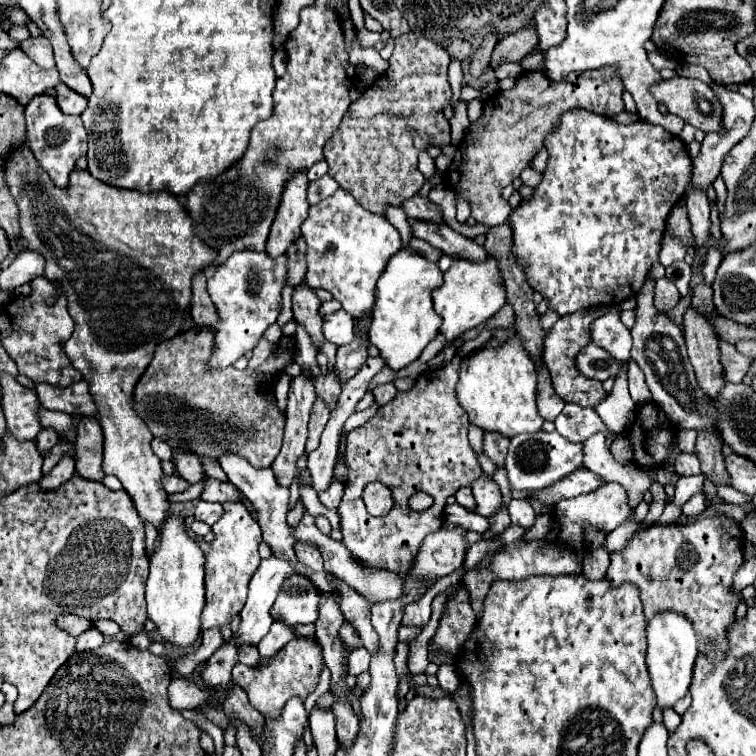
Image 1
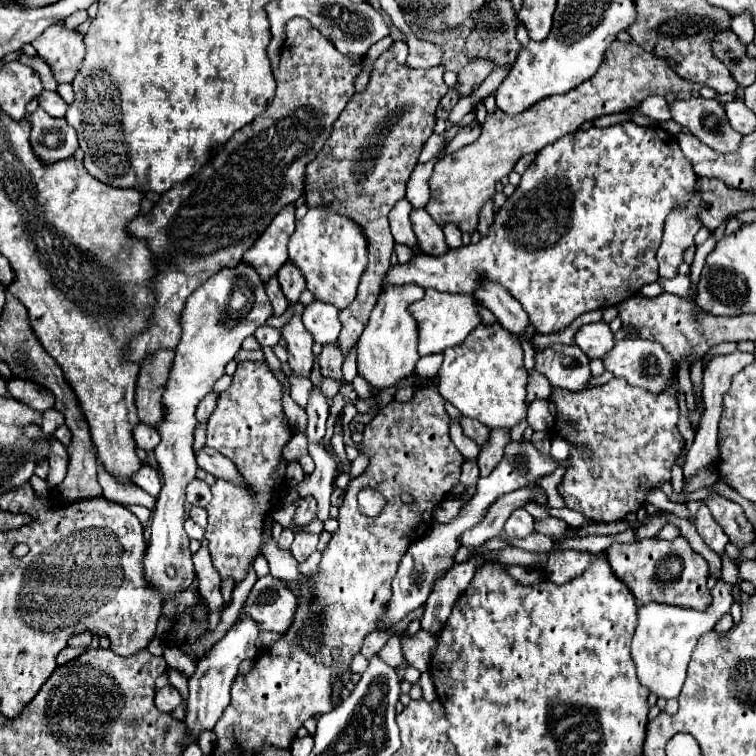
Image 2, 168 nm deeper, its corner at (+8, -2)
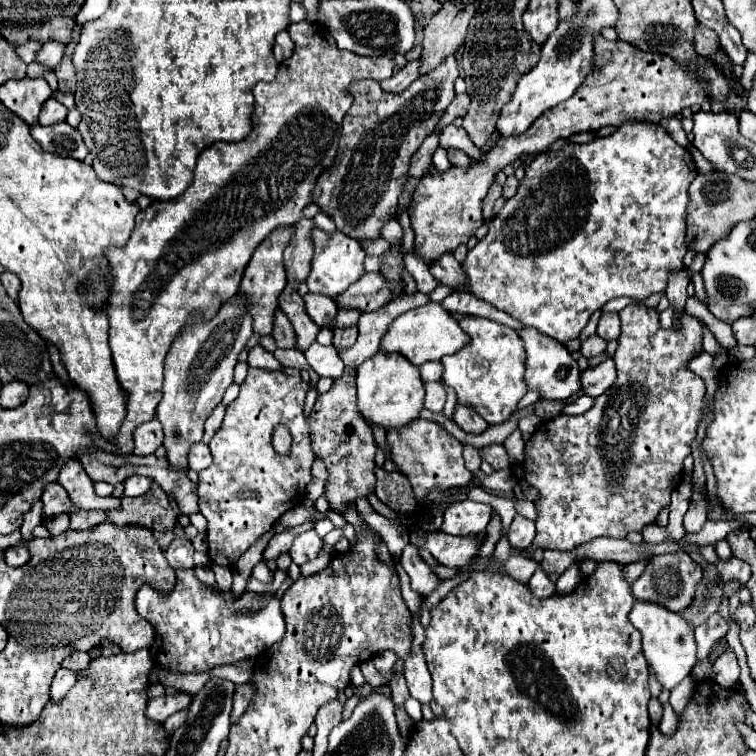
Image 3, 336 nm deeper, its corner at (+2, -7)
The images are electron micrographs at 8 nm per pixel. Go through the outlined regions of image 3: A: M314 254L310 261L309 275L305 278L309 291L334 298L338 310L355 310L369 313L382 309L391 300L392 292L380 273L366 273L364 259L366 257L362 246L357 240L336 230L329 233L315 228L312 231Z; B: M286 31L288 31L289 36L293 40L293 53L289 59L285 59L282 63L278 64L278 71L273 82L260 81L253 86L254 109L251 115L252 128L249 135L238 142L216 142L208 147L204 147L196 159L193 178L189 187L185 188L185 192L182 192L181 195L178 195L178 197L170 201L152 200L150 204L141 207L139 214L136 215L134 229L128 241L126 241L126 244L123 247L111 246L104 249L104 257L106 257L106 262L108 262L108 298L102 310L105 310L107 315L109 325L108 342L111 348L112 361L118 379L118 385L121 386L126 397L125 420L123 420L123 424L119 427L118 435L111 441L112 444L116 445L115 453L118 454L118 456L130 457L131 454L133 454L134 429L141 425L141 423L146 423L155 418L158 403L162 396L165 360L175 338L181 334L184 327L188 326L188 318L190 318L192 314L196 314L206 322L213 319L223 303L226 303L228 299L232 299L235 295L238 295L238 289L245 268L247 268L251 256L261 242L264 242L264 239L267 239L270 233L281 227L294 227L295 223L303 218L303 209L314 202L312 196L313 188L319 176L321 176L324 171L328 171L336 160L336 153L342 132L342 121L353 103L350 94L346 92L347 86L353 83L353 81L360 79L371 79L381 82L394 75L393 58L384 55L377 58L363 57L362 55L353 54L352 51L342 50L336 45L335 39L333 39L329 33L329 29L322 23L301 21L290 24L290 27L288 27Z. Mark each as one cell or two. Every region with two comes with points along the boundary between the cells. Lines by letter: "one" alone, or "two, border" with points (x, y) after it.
A: two, border (365, 273), (349, 286), (335, 298)
B: one

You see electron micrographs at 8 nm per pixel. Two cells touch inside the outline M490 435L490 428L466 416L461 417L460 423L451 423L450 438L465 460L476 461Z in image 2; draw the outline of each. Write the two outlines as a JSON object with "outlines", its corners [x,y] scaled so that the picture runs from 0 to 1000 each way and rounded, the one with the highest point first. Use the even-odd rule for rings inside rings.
{"outlines":[[[[611,550],[607,561],[610,562],[612,574],[626,582],[630,589],[634,589],[634,591],[640,591],[644,582],[647,582],[649,575],[648,566],[644,566],[640,561],[628,557],[628,554]]],[[[602,557],[597,560],[595,579],[615,608],[631,608],[638,591],[634,591],[634,589],[630,589],[619,577],[615,577],[610,567],[610,562]]]]}

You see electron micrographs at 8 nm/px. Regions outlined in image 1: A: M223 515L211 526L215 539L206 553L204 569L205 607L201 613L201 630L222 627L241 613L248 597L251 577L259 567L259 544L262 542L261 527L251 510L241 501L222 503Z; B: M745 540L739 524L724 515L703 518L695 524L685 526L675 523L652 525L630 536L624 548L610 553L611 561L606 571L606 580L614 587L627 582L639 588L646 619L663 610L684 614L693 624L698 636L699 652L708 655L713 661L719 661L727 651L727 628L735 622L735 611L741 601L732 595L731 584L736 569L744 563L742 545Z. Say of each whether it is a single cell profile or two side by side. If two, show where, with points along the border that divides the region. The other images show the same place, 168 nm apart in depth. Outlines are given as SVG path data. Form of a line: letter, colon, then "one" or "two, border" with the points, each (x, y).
A: one
B: one

